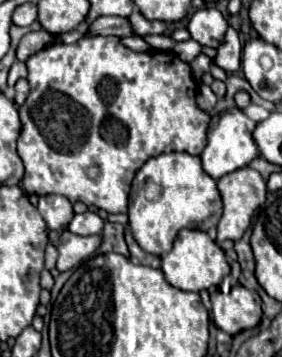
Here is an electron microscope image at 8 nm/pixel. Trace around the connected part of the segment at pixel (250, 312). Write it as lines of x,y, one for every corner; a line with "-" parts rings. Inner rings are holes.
220,283
210,289
212,317
216,327
228,335
236,335
244,329
252,329
262,317
262,299
256,291
250,291
238,283
-
254,293
254,301
252,301

